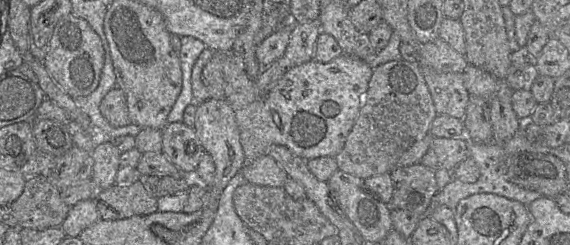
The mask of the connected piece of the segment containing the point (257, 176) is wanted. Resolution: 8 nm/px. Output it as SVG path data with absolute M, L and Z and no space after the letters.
M269 155L246 162L241 170L246 182L270 187L283 187L288 176L283 168Z

